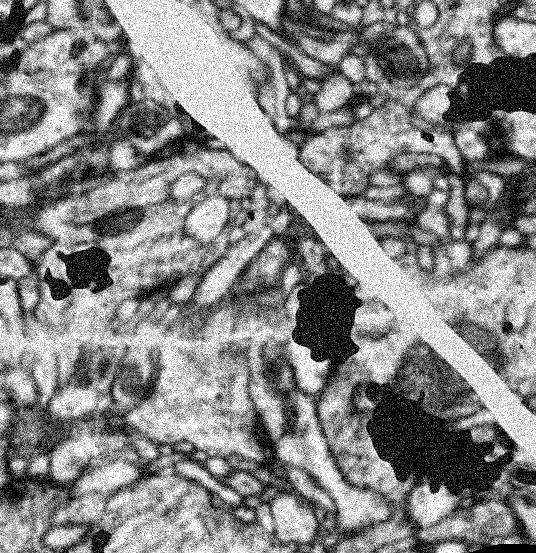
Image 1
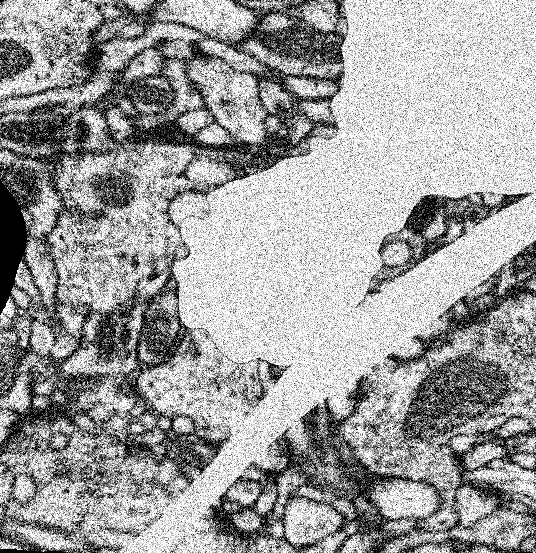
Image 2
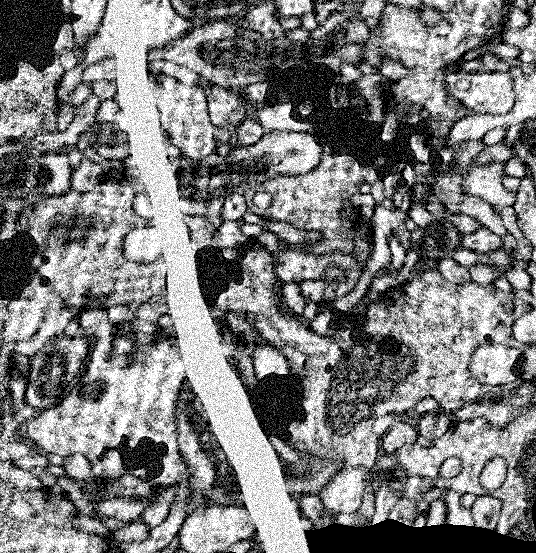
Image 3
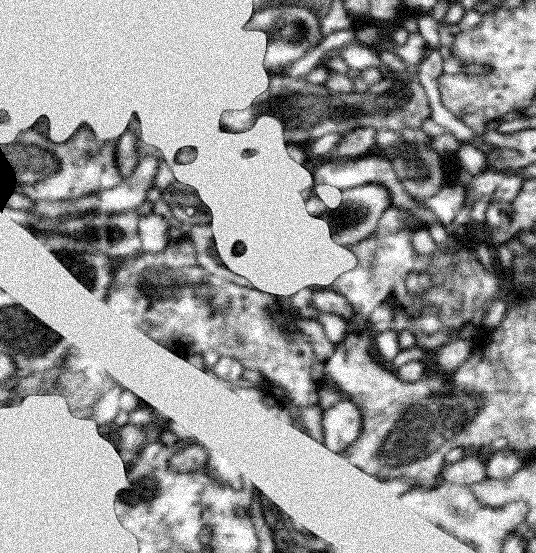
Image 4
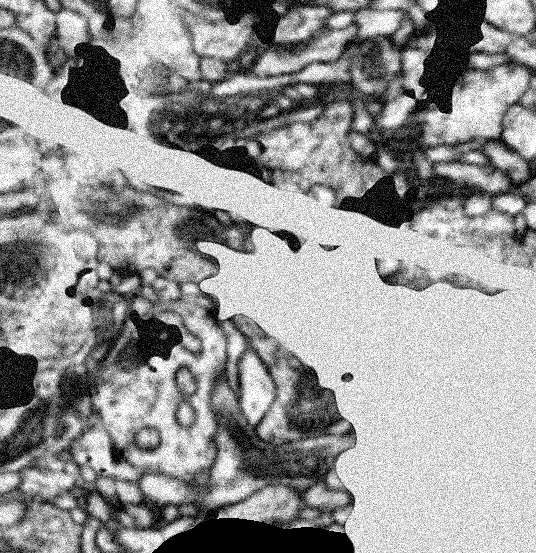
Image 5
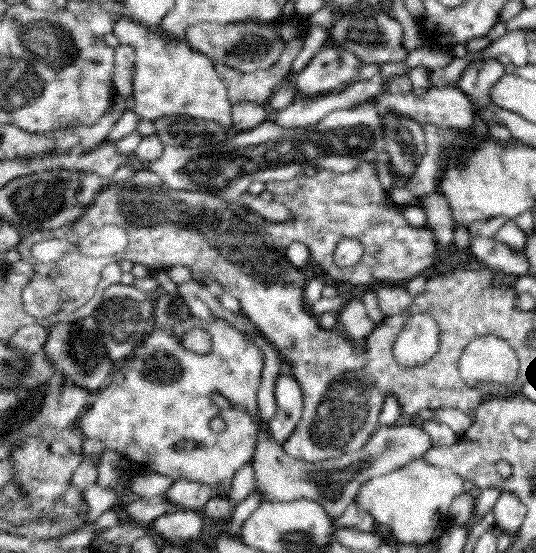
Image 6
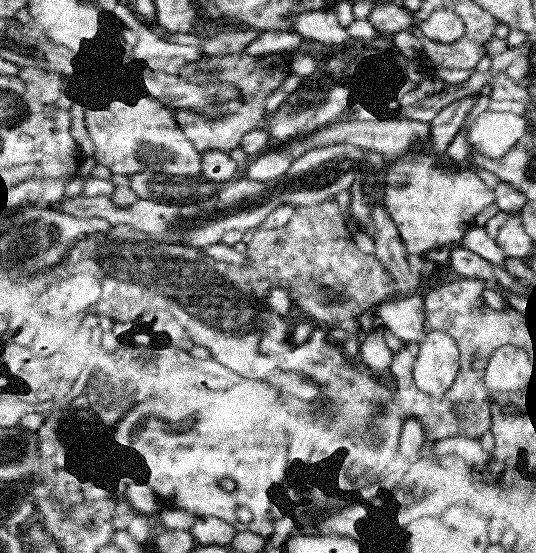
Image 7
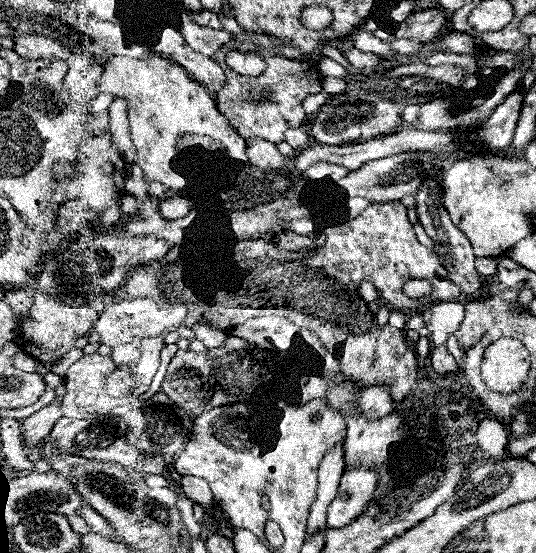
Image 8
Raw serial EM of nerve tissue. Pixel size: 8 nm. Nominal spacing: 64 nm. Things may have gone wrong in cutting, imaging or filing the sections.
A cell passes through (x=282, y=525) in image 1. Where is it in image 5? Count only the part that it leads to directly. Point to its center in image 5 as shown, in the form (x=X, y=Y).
(x=265, y=515)

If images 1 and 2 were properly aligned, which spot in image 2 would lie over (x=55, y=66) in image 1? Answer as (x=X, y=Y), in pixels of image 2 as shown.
(x=40, y=17)

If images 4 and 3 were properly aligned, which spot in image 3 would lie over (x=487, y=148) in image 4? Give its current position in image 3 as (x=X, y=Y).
(x=435, y=98)

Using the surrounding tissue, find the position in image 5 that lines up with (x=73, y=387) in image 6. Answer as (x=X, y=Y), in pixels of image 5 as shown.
(x=66, y=426)

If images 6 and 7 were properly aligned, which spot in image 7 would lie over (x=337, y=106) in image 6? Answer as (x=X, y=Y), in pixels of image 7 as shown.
(x=312, y=142)

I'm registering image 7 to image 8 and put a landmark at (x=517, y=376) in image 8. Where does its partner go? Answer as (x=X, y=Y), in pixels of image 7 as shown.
(x=446, y=376)

